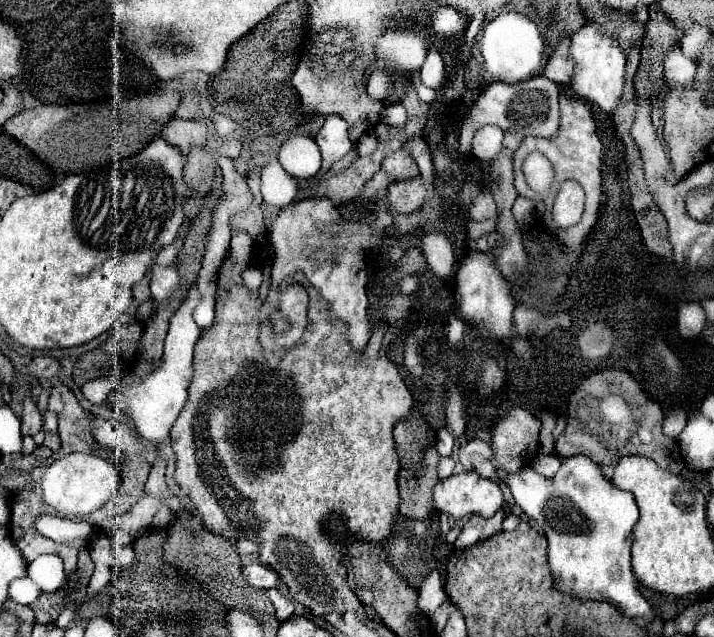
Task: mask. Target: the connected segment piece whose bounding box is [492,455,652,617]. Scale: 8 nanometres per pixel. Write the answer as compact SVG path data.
M586 455L566 457L558 473L550 479L522 467L520 471L492 481L504 481L512 491L514 503L540 527L548 537L548 561L558 591L580 599L600 599L616 603L624 615L648 617L652 607L636 589L630 565L632 529L638 521L638 507L630 493L618 491Z

